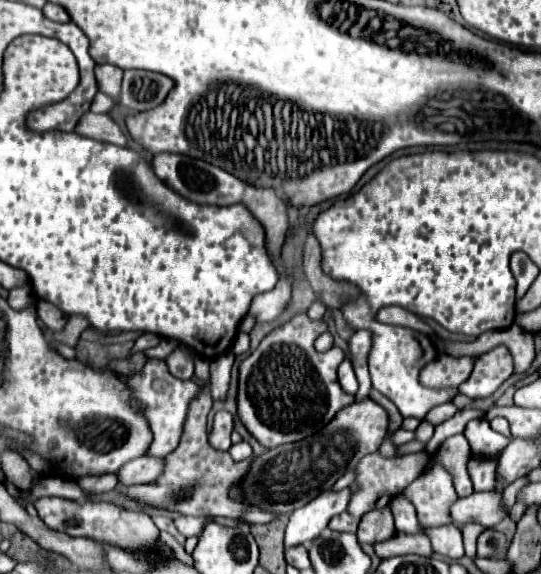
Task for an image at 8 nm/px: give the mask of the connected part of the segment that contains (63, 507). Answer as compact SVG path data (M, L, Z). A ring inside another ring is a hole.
M40 498L36 504L38 516L42 518L42 522L58 532L66 532L68 536L88 536L94 540L102 540L108 544L116 544L122 548L142 548L144 546L152 546L156 536L158 536L158 528L154 526L154 522L150 520L150 516L142 510L128 510L128 508L120 508L112 502L90 502L86 500L84 504L78 504L74 500L66 500L66 498Z

